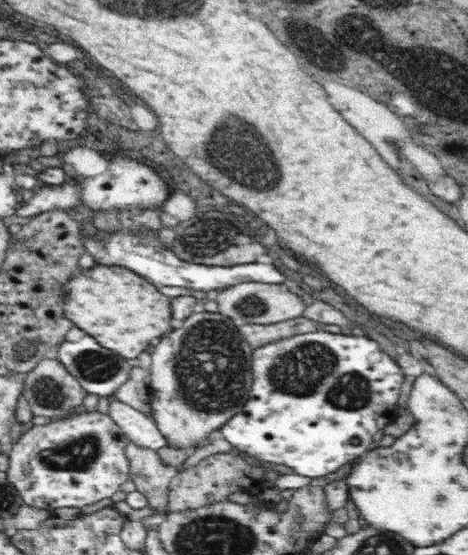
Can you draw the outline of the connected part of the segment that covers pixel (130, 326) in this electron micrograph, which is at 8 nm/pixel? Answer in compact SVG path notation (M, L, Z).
M121 267L82 269L68 284L64 317L92 336L103 348L135 362L148 346L170 334L171 299L143 277Z

